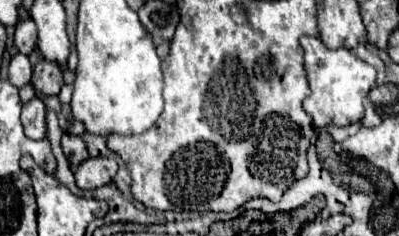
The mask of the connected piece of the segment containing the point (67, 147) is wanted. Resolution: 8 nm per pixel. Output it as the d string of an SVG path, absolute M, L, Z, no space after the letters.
M65 133L61 145L63 145L63 151L65 151L67 159L69 159L71 169L77 169L85 159L89 159L87 147L85 147L85 143L83 143L81 137L77 137L77 135L67 135L67 133Z

